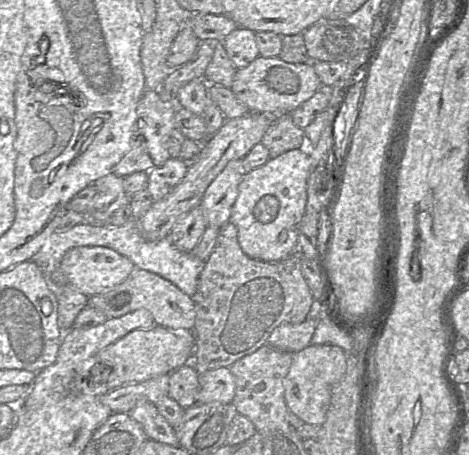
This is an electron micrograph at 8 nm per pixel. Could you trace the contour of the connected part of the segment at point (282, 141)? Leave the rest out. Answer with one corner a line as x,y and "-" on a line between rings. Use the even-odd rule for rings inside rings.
279,114
272,117
272,123
261,140
268,149
270,158
299,149
305,141
304,129
294,123
291,114

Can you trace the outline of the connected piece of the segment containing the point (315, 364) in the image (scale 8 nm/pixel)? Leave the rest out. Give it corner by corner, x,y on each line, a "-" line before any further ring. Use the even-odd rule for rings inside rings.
310,344
293,355
289,371
284,378
284,400
290,412
304,423
322,425
330,403
333,386
344,376
347,352
332,344

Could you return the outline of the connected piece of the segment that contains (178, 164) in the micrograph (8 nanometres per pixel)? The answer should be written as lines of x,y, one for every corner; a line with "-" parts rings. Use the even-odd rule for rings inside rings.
170,157
161,166
148,171
148,191
153,201
165,197
186,175
188,164
180,158

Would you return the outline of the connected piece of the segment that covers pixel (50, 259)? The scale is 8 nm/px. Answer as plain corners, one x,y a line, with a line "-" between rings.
133,219
119,227
79,223
70,229
56,231
47,239
32,260
41,268
46,278
47,273
59,268
60,261
68,250
81,246
105,246
112,248
130,259
136,267
163,277
190,297
197,291
199,276
206,262
199,259
192,252
183,252
177,249
172,244
170,237
165,237
159,241
145,239
139,220

